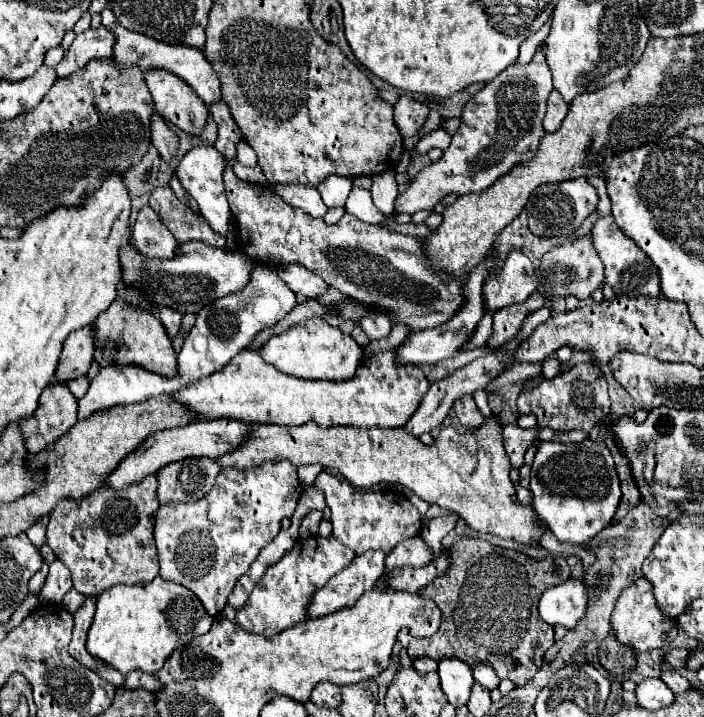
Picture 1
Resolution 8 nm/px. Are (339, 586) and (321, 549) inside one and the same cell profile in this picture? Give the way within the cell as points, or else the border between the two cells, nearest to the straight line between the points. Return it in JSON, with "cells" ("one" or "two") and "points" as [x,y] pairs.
{"cells":"two","points":[[307,619],[307,604],[310,603],[314,591],[325,587],[326,583],[329,583],[330,579],[334,578],[334,575],[349,567],[357,555]]}

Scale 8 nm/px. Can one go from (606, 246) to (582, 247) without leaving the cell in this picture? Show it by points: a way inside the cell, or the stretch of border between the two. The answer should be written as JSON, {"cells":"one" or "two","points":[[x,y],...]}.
{"cells":"two","points":[[591,232],[594,247],[596,248],[596,251],[598,251],[598,255],[600,256],[600,259],[602,260],[602,263],[605,267],[605,284]]}

